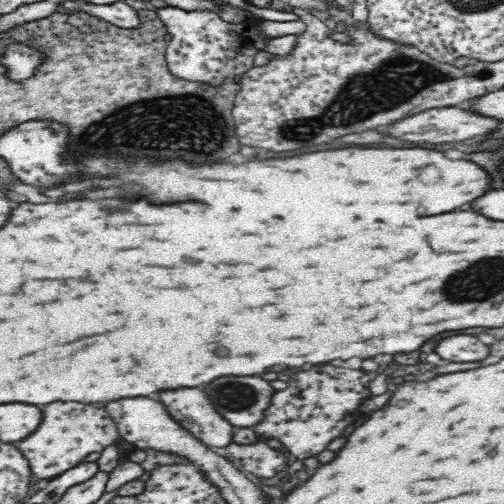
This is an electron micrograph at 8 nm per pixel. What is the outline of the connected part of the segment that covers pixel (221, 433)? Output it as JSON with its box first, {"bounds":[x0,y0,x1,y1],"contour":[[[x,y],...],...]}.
{"bounds":[160,388,238,448],"contour":[[[180,388],[162,392],[160,400],[166,404],[174,420],[190,430],[198,440],[206,446],[216,448],[230,448],[234,442],[234,434],[238,428],[230,424],[230,420],[222,418],[206,398],[200,388]]]}

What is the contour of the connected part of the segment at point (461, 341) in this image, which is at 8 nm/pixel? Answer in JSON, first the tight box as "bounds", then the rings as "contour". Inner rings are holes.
{"bounds":[436,334,490,362],"contour":[[[468,334],[444,338],[436,346],[436,352],[444,360],[452,360],[452,362],[474,362],[490,356],[490,348],[484,342],[480,342],[476,336],[468,336]]]}

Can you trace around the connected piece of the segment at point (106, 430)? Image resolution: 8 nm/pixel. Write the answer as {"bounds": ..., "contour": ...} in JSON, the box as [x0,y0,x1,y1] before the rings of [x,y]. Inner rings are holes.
{"bounds":[16,402,118,480],"contour":[[[54,402],[48,404],[44,410],[44,420],[32,436],[18,442],[16,446],[22,454],[30,460],[30,468],[34,478],[38,480],[52,480],[66,470],[80,466],[88,454],[102,452],[114,440],[118,440],[116,424],[110,420],[104,408],[94,408],[88,404],[74,404],[74,402]]]}

